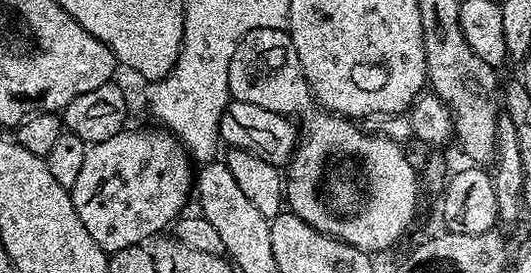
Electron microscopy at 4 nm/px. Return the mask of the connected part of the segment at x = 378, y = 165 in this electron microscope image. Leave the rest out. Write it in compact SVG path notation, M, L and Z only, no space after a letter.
M262 29L262 91L258 91L258 99L262 99L260 109L272 109L272 113L301 121L298 150L284 171L284 199L289 210L308 221L308 225L317 231L361 251L375 253L396 246L414 223L414 214L418 211L418 187L420 191L419 172L416 167L414 171L409 157L402 152L403 144L386 136L367 133L355 120L347 119L345 115L319 109L314 94L306 84L300 57L296 57L296 45L292 45L285 30Z

